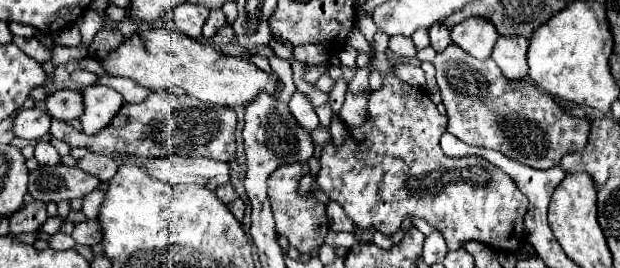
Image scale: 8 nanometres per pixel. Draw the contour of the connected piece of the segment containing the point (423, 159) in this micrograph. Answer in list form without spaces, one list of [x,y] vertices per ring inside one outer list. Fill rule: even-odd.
[[[381,31],[373,37],[375,47],[375,59],[373,67],[381,73],[383,85],[377,91],[371,91],[369,95],[369,107],[367,107],[367,121],[361,127],[347,129],[347,137],[341,147],[335,147],[333,143],[323,147],[321,155],[321,171],[317,177],[319,187],[337,201],[343,211],[349,215],[349,219],[361,227],[373,227],[385,235],[393,235],[399,231],[403,219],[407,215],[421,217],[435,229],[439,229],[445,235],[447,247],[451,251],[461,249],[469,241],[485,243],[499,251],[515,251],[525,243],[525,225],[523,217],[527,213],[527,197],[517,189],[517,183],[503,173],[499,167],[487,163],[481,157],[447,157],[439,147],[439,137],[445,133],[447,127],[447,115],[439,113],[439,109],[431,103],[429,95],[425,91],[413,89],[393,73],[393,65],[387,63],[385,51],[387,51],[389,37]]]

